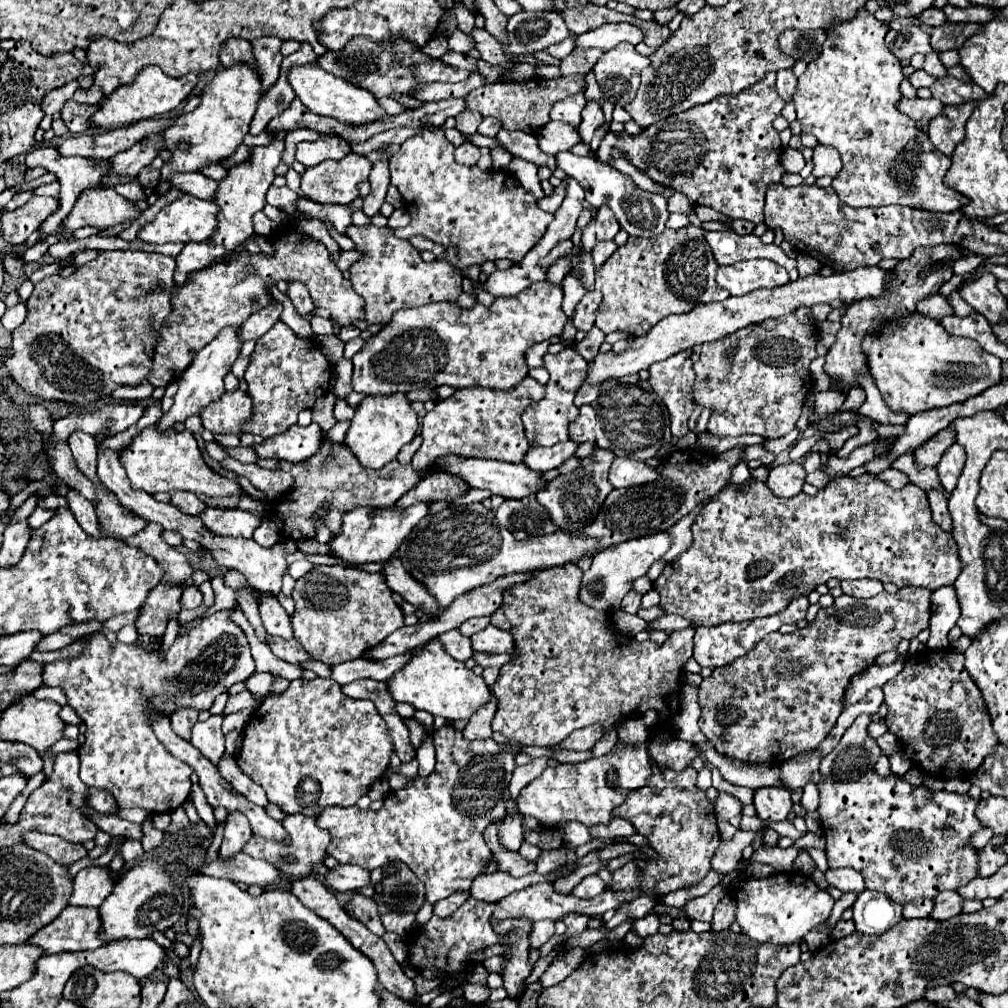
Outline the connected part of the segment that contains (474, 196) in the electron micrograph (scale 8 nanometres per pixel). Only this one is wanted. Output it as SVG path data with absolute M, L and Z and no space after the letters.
M425 127L401 143L399 151L389 159L391 167L391 185L399 189L405 199L405 209L413 215L407 227L394 230L399 239L409 239L413 235L423 235L443 247L457 245L459 261L463 265L511 259L521 261L535 243L545 235L545 227L553 221L551 213L545 213L537 207L535 197L521 187L521 183L505 171L481 171L479 167L463 167L453 159L453 145L447 141L441 127Z

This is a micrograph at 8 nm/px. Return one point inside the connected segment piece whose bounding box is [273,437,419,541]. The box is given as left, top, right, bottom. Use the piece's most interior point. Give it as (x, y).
(333, 477)

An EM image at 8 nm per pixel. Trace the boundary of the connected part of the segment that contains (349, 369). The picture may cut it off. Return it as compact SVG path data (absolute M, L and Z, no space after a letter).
M341 359L335 369L333 369L333 383L331 383L331 389L337 397L347 397L351 391L353 391L353 383L351 383L351 377L353 377L353 365L349 359Z

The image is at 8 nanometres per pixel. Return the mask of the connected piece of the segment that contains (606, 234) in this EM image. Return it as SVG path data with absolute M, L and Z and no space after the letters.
M609 207L599 209L595 217L595 229L597 229L597 241L611 241L617 235L619 223Z

